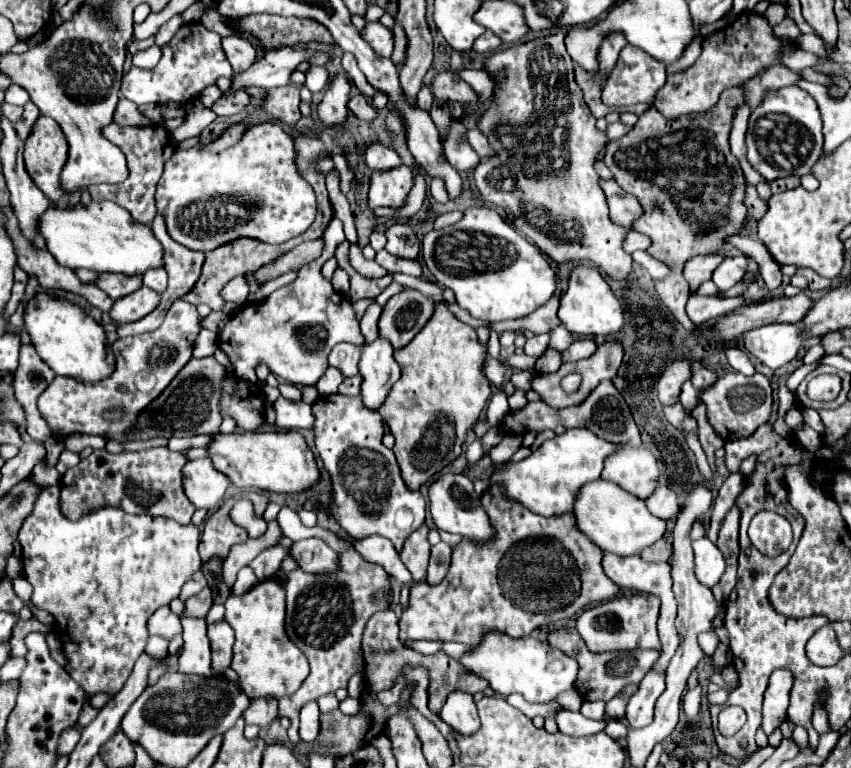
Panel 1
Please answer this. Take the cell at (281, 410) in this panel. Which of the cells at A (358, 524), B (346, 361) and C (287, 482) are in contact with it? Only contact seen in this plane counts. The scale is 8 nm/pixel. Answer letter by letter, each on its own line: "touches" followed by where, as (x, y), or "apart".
A: touches (312, 415)
B: apart
C: touches (287, 429)

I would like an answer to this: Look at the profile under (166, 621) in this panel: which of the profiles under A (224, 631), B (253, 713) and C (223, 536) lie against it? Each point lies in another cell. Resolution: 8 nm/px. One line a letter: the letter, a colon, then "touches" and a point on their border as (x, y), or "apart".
A: apart
B: apart
C: apart

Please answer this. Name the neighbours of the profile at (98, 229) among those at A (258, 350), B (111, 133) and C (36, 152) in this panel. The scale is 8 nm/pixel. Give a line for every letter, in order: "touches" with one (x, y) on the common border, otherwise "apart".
A: apart
B: touches (122, 208)
C: touches (57, 204)

